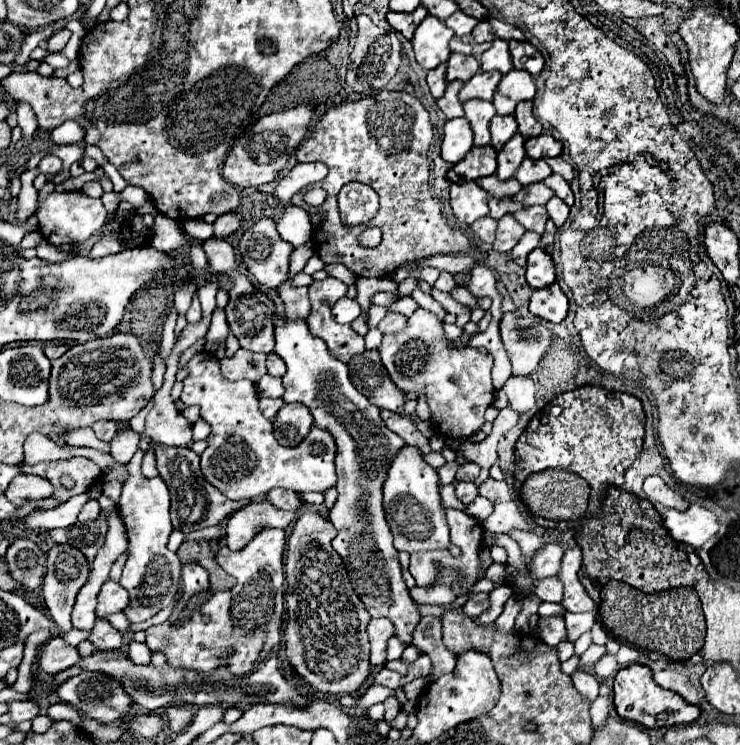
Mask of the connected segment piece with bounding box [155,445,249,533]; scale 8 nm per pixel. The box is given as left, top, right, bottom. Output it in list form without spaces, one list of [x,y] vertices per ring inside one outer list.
[[[157,445],[155,447],[155,455],[157,455],[157,471],[163,477],[163,481],[167,483],[169,493],[171,493],[173,529],[189,533],[189,531],[195,531],[195,529],[217,525],[227,515],[231,515],[233,511],[237,511],[245,503],[249,503],[249,501],[229,501],[213,485],[209,485],[203,479],[203,473],[199,469],[199,455],[195,455],[189,447]]]

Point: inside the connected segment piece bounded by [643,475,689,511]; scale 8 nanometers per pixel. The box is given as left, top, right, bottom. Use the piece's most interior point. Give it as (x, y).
(654, 487)

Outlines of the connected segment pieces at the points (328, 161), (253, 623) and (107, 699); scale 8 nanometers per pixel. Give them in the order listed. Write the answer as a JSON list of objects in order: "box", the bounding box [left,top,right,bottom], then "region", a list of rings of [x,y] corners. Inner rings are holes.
[{"box":[291,91,469,277],"region":[[[379,91],[375,95],[363,97],[355,103],[341,103],[337,107],[331,107],[317,123],[311,139],[303,141],[303,145],[297,149],[297,161],[323,161],[329,167],[327,177],[317,185],[327,191],[327,199],[319,207],[311,207],[309,203],[303,201],[305,191],[297,193],[291,203],[303,207],[307,213],[315,211],[325,211],[327,219],[323,227],[313,229],[313,241],[317,245],[317,255],[325,263],[343,263],[349,267],[357,277],[389,277],[397,269],[403,269],[407,265],[419,265],[423,259],[439,255],[439,253],[467,253],[469,251],[469,239],[457,231],[451,229],[441,215],[439,203],[433,199],[429,191],[429,161],[427,161],[427,151],[433,141],[433,127],[429,121],[427,109],[421,105],[419,99],[415,99],[409,93],[397,93],[397,91]],[[359,181],[369,187],[373,187],[379,193],[379,213],[367,223],[359,227],[345,227],[339,221],[339,209],[337,209],[337,195],[345,183]],[[369,227],[379,227],[383,231],[383,239],[377,247],[363,247],[359,245],[359,235],[369,229]]]},{"box":[145,529,285,677],"region":[[[263,529],[261,533],[257,533],[257,537],[253,537],[249,541],[249,545],[243,551],[231,551],[227,547],[221,547],[217,553],[217,563],[225,569],[225,573],[233,575],[237,579],[237,585],[229,591],[223,593],[215,593],[213,601],[207,601],[201,609],[193,611],[193,619],[189,623],[185,623],[183,627],[173,629],[173,623],[177,621],[181,609],[187,605],[189,597],[205,591],[209,585],[209,573],[199,565],[199,563],[185,563],[181,569],[181,585],[183,585],[183,593],[181,599],[177,601],[171,617],[161,623],[161,625],[153,625],[149,627],[145,645],[151,649],[151,653],[163,653],[167,657],[167,665],[169,667],[177,667],[177,669],[191,669],[197,673],[211,673],[215,669],[221,669],[223,665],[229,667],[229,671],[235,677],[243,677],[247,673],[251,673],[255,669],[255,663],[259,661],[263,647],[269,643],[269,653],[273,651],[273,647],[277,647],[281,643],[281,623],[283,623],[283,595],[285,595],[285,575],[283,575],[283,547],[285,547],[285,531],[283,529]],[[163,637],[167,637],[169,641],[163,643]]]},{"box":[57,671,133,723],"region":[[[83,671],[71,679],[67,679],[65,683],[59,685],[57,689],[61,701],[71,703],[75,709],[83,711],[87,717],[97,719],[99,723],[113,723],[119,721],[127,715],[131,715],[133,711],[133,703],[131,697],[125,693],[123,685],[119,685],[119,681],[115,681],[111,675],[107,673],[97,673],[97,671]]]}]

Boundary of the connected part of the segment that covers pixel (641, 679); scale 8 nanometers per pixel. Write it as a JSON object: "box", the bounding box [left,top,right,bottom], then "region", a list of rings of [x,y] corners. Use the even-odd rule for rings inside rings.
{"box":[613,665,701,729],"region":[[[631,665],[631,667],[621,669],[621,671],[617,673],[617,677],[615,677],[613,691],[615,691],[615,709],[617,709],[617,713],[619,713],[625,721],[643,725],[645,729],[655,729],[655,727],[675,725],[675,723],[677,723],[677,725],[689,725],[689,723],[693,723],[693,721],[701,715],[701,711],[699,711],[697,705],[689,705],[689,703],[685,703],[679,695],[661,689],[661,687],[653,681],[651,669],[645,667],[645,665]],[[663,711],[681,713],[681,721],[675,721],[675,719],[659,721],[657,715],[663,713]]]}

